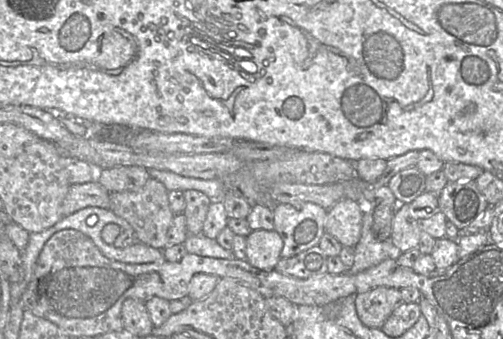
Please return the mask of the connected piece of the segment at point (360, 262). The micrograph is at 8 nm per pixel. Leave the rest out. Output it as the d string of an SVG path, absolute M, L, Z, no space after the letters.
M363 205L361 237L355 246L355 261L343 274L357 274L388 258L397 259L396 248L391 241L378 240L373 232L373 205Z

